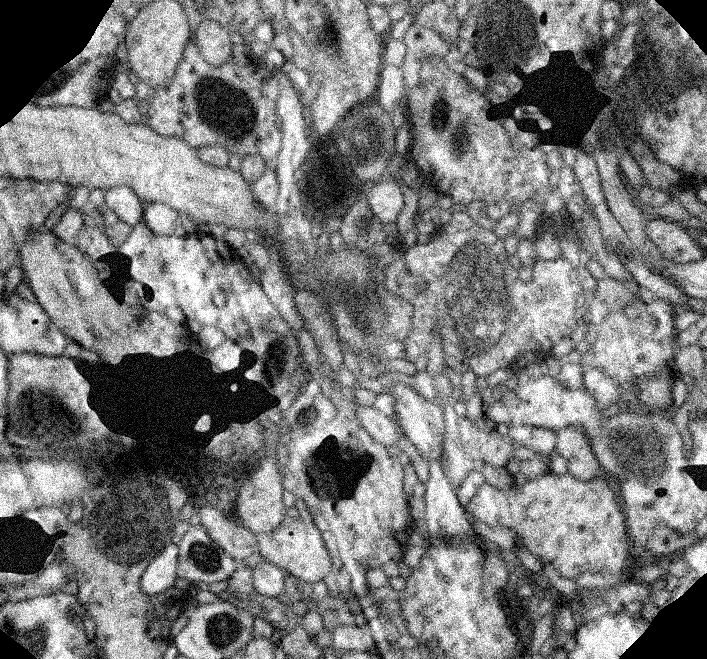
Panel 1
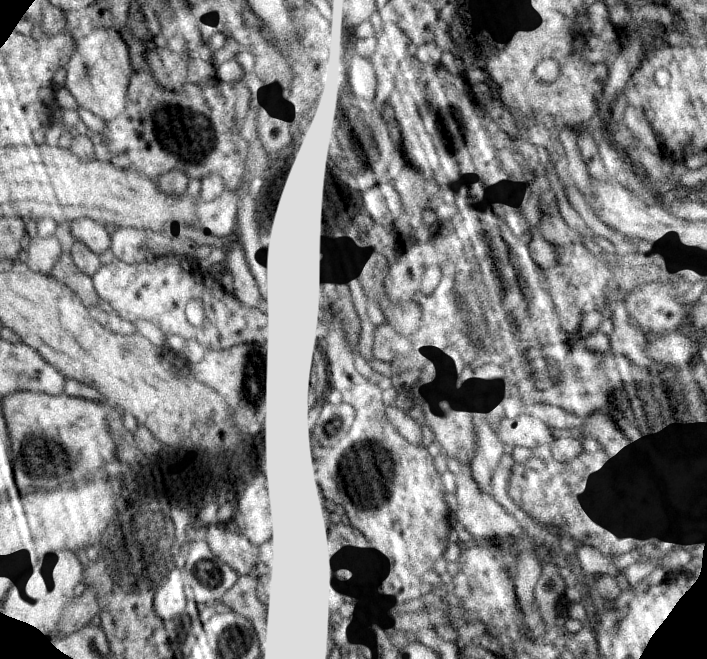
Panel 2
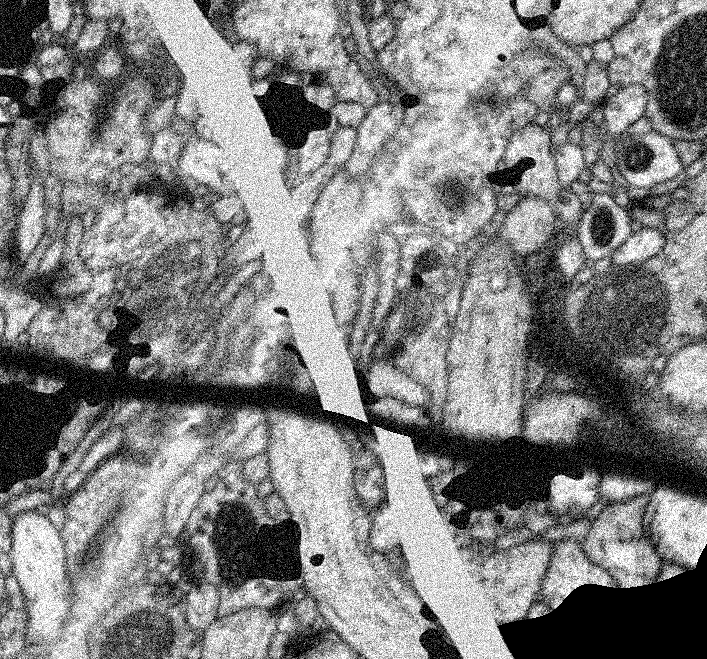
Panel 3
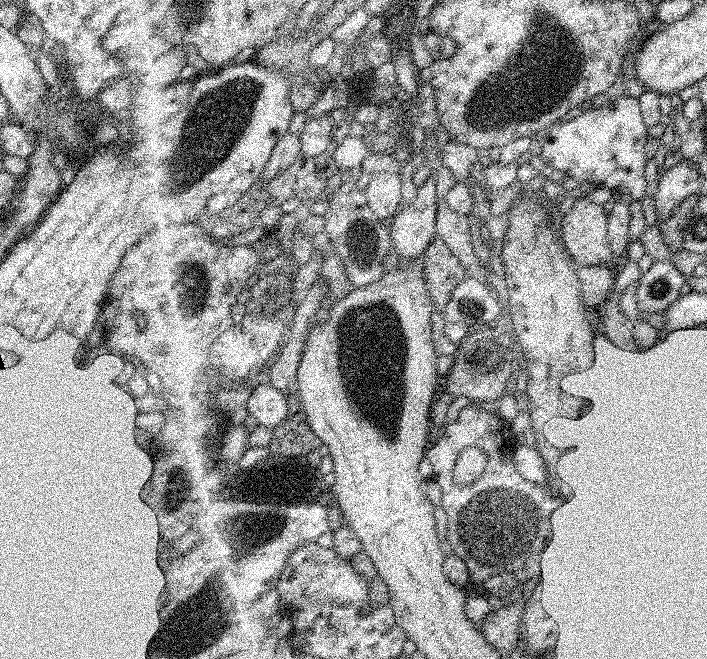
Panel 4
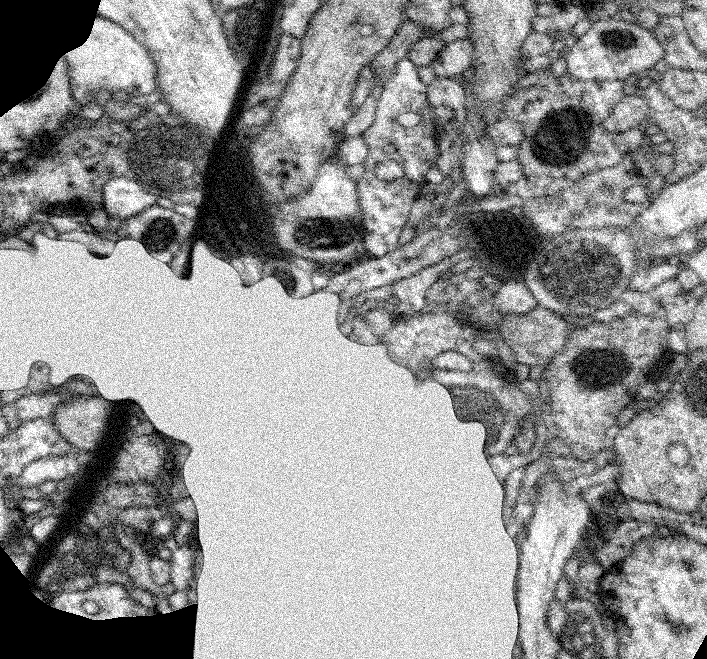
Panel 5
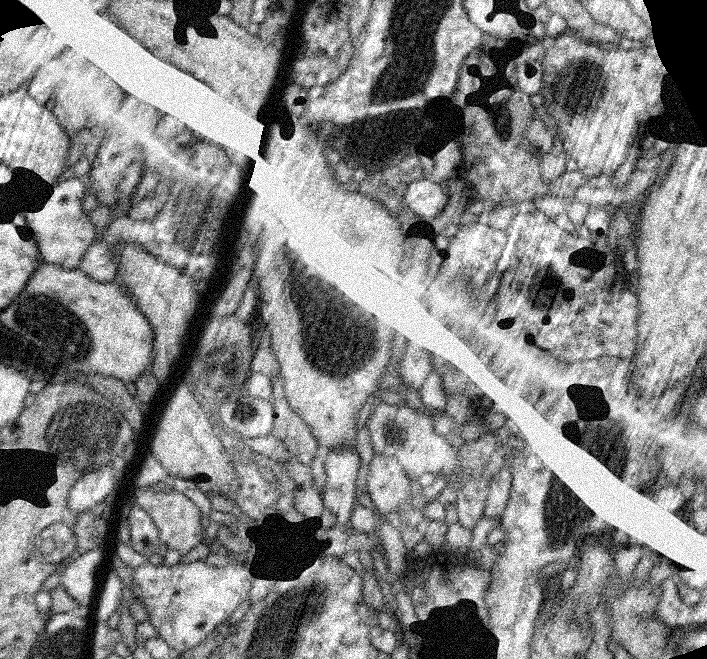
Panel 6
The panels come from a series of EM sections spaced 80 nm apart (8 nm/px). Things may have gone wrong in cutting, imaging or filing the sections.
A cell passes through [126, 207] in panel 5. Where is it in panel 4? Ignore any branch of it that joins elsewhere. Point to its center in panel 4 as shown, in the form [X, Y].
[691, 309]

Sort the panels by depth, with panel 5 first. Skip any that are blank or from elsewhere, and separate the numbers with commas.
5, 2, 1, 3, 6, 4

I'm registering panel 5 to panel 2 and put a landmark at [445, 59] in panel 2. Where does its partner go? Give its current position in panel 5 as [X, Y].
[676, 356]

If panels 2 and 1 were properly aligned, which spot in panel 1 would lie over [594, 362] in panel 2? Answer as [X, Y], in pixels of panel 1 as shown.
[567, 388]

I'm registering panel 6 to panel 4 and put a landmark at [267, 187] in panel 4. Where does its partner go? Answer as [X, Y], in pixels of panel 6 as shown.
[505, 445]

